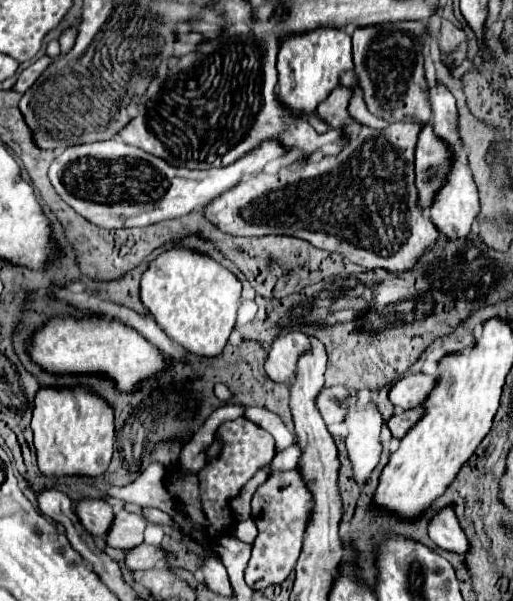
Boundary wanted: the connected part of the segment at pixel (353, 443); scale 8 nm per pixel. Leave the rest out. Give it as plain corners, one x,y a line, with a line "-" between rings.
350,394
350,398
346,398
342,406
346,406
344,424
348,426
346,434
348,458
352,462
354,480
358,482
360,488
364,488
370,480
372,470
380,462
382,454
380,432
384,420
372,402
362,404
358,394

